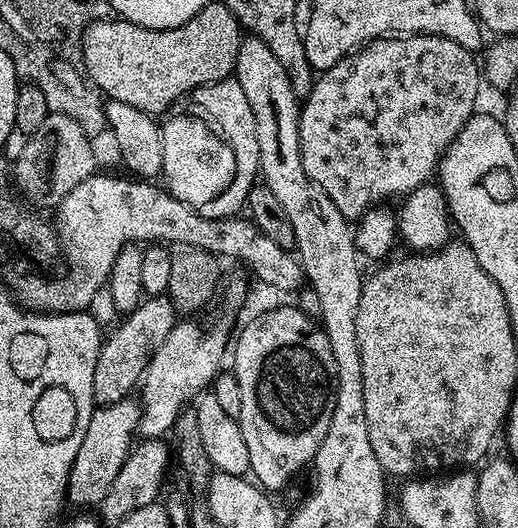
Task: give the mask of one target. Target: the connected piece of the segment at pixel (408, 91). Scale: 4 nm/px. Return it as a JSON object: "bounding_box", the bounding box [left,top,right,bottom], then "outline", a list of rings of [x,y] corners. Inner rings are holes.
{"bounding_box":[300,33,482,221],"outline":[[[404,33],[399,37],[381,37],[379,39],[373,39],[367,45],[359,48],[355,53],[349,53],[344,56],[343,59],[337,61],[331,69],[323,72],[313,82],[312,91],[309,93],[308,98],[303,100],[300,109],[300,148],[302,149],[302,169],[306,173],[306,177],[310,177],[310,181],[314,181],[314,185],[318,185],[322,189],[322,193],[326,193],[326,197],[330,197],[330,201],[334,201],[334,205],[338,205],[338,213],[342,213],[345,219],[349,221],[359,220],[361,215],[364,215],[368,211],[371,211],[373,207],[383,204],[384,199],[396,199],[399,200],[401,197],[408,195],[414,189],[425,186],[429,182],[428,179],[437,174],[438,168],[440,166],[440,159],[446,153],[446,149],[454,141],[454,137],[458,137],[460,130],[466,125],[466,121],[469,117],[474,114],[477,110],[476,98],[480,95],[480,83],[482,84],[482,67],[481,64],[476,61],[477,56],[473,52],[466,50],[462,45],[458,45],[458,41],[450,41],[450,37],[438,37],[437,35],[422,35],[419,33]]]}

